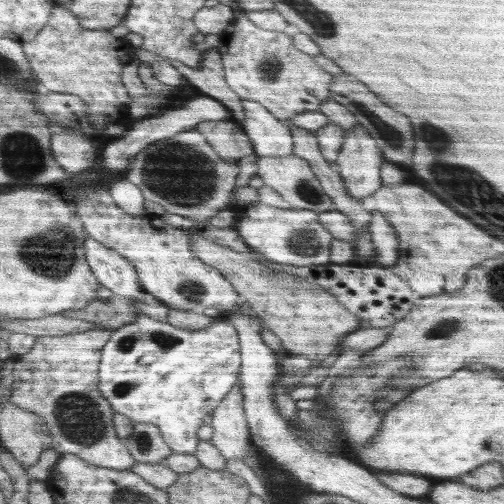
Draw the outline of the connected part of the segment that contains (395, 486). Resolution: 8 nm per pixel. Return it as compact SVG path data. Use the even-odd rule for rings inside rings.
M372 471L380 483L400 494L418 498L428 495L434 480L427 476L416 475L415 473L390 473L383 471ZM428 480L428 486L426 486Z

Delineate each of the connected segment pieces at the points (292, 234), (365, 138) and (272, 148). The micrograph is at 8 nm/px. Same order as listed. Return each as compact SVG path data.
M252 204L242 212L236 224L242 240L255 252L267 258L272 265L319 266L330 263L333 236L320 224L319 213L311 210L284 210L267 204Z
M360 125L344 130L344 134L345 139L334 165L338 168L347 193L352 198L369 202L370 196L383 185L380 167L384 163L384 158L375 138Z
M241 99L244 106L243 130L249 136L258 157L283 157L293 154L293 136L285 122L252 100Z

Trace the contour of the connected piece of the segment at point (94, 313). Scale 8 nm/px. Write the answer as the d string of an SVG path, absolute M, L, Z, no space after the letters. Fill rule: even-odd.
M112 294L106 300L96 298L80 310L65 310L61 315L96 324L98 330L114 331L138 320L138 298Z

